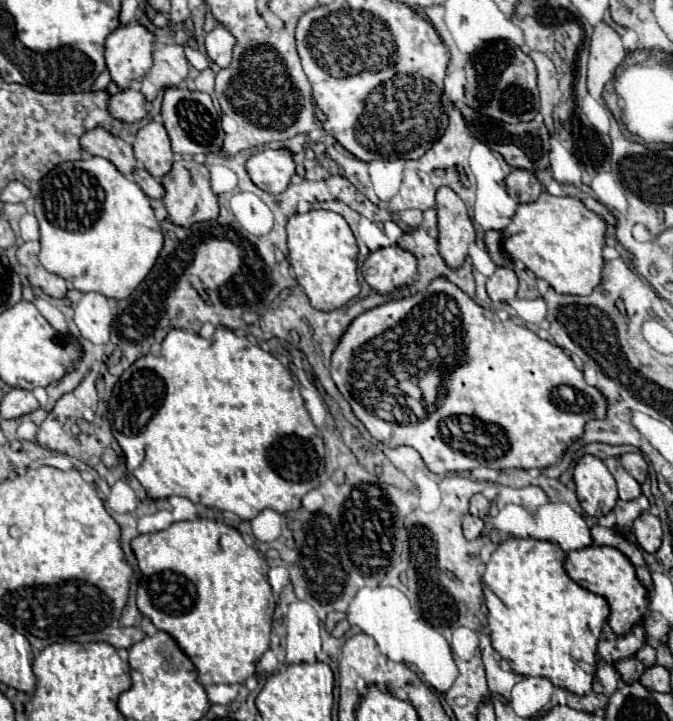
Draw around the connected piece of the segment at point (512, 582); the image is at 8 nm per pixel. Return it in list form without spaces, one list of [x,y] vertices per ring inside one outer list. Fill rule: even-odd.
[[[507,538],[491,554],[483,572],[483,600],[489,610],[487,622],[491,628],[493,648],[509,662],[513,672],[523,676],[545,676],[555,686],[573,690],[573,694],[585,694],[585,690],[589,690],[589,682],[593,682],[597,642],[609,616],[609,604],[603,596],[581,588],[567,576],[563,566],[565,556],[567,554],[557,544],[547,540]]]

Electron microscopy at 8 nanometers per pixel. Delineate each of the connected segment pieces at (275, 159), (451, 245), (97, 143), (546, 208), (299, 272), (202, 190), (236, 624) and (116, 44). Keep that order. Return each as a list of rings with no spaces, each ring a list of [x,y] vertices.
[[[263,150],[245,162],[245,170],[257,188],[281,194],[295,174],[295,162],[289,150]]]
[[[449,188],[437,190],[439,216],[439,254],[445,264],[457,270],[465,258],[469,244],[475,240],[475,228],[463,200]]]
[[[93,128],[93,130],[85,132],[79,138],[79,144],[81,144],[83,152],[109,160],[121,174],[129,176],[133,172],[133,166],[137,160],[133,156],[131,144],[127,144],[119,136],[113,136],[105,128]]]
[[[541,192],[541,198],[537,202],[519,204],[511,224],[503,230],[503,246],[513,260],[521,260],[537,278],[547,280],[557,294],[589,296],[601,284],[603,278],[605,232],[607,224],[595,212],[591,212],[581,200],[569,196],[555,198],[547,192]]]
[[[311,210],[307,214],[293,214],[287,222],[287,246],[289,246],[289,264],[295,272],[297,282],[311,300],[311,306],[321,312],[331,312],[343,308],[349,300],[359,294],[357,282],[357,242],[355,236],[341,214],[331,210]]]
[[[179,158],[173,162],[171,172],[167,172],[161,178],[161,184],[165,188],[163,194],[163,204],[167,208],[167,220],[189,228],[195,222],[205,222],[205,220],[215,220],[219,214],[219,204],[217,196],[213,194],[209,186],[209,170],[203,164],[197,164],[193,158]]]
[[[207,518],[175,522],[167,530],[141,534],[133,538],[131,548],[143,574],[137,588],[137,608],[159,630],[169,632],[177,640],[181,650],[195,664],[199,682],[203,686],[243,684],[249,676],[253,676],[255,662],[269,648],[271,616],[275,610],[273,592],[267,582],[267,564],[259,556],[259,552],[247,546],[243,536],[235,528]]]
[[[141,24],[135,26],[119,26],[105,42],[105,60],[111,82],[119,86],[119,90],[129,90],[135,82],[141,82],[147,70],[151,68],[151,50],[153,50],[153,34]]]

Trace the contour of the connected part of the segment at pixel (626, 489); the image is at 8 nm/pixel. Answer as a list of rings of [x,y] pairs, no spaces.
[[[607,458],[605,466],[613,474],[613,478],[617,480],[617,488],[619,488],[619,498],[621,500],[635,500],[635,498],[641,496],[639,482],[633,476],[627,474],[627,470],[621,466],[619,458]]]

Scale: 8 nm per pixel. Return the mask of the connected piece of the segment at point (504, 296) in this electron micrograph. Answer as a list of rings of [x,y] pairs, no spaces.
[[[499,266],[487,278],[487,292],[493,302],[509,302],[517,294],[517,276],[511,268]]]

